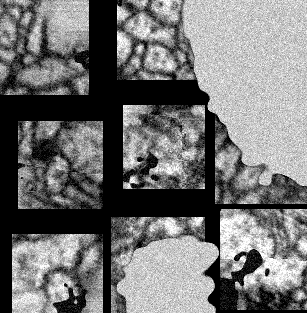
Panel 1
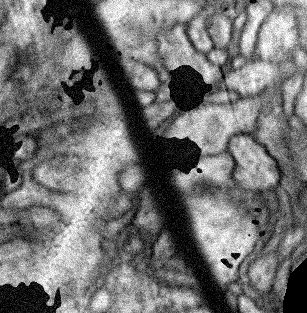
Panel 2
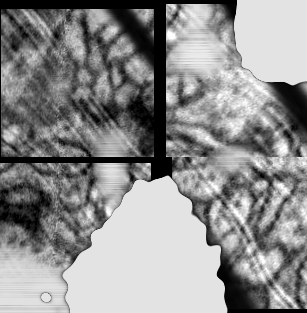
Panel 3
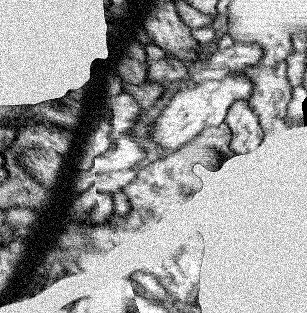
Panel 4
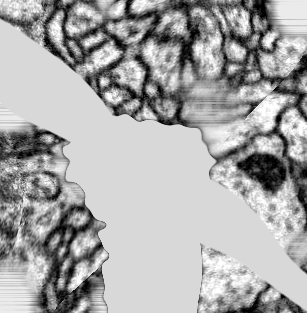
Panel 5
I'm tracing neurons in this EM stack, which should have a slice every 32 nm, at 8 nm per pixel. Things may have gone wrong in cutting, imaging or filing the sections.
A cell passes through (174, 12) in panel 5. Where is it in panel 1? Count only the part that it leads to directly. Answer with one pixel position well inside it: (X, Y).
(142, 28)

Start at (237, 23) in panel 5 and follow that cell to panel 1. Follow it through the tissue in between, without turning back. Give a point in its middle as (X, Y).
(7, 28)

